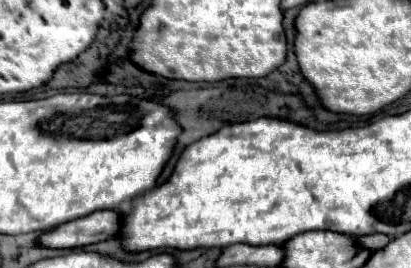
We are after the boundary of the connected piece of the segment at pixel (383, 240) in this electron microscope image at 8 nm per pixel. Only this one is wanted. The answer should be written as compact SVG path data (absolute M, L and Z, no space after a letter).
M373 234L373 236L363 236L359 238L359 242L365 246L365 248L371 248L371 250L379 250L379 248L385 248L389 244L389 238L385 234Z

